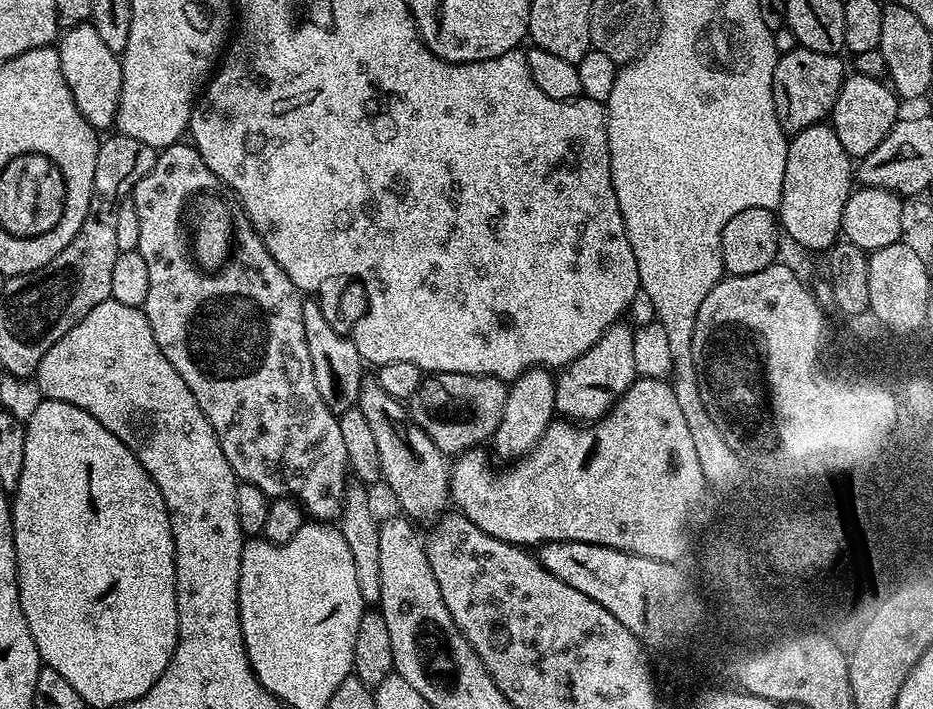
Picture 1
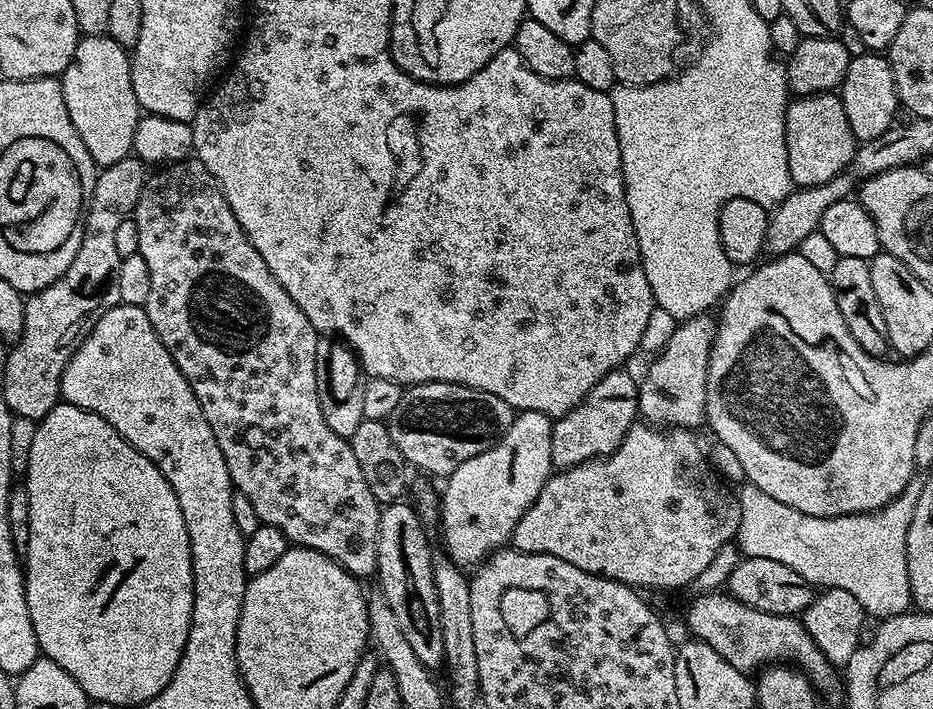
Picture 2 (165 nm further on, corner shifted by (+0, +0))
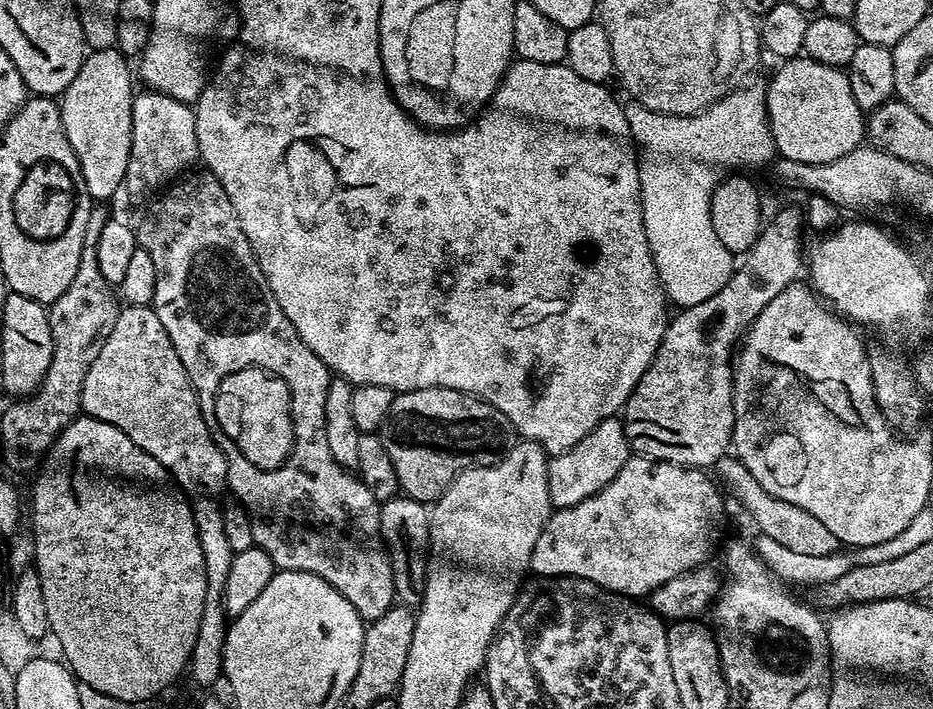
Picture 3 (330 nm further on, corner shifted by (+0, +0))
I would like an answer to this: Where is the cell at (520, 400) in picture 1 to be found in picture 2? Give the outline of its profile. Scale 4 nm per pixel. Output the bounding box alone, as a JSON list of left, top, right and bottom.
[438,412,554,569]

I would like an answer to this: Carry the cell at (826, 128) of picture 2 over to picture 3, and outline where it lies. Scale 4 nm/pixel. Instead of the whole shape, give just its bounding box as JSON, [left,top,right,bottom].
[766,54,866,164]

